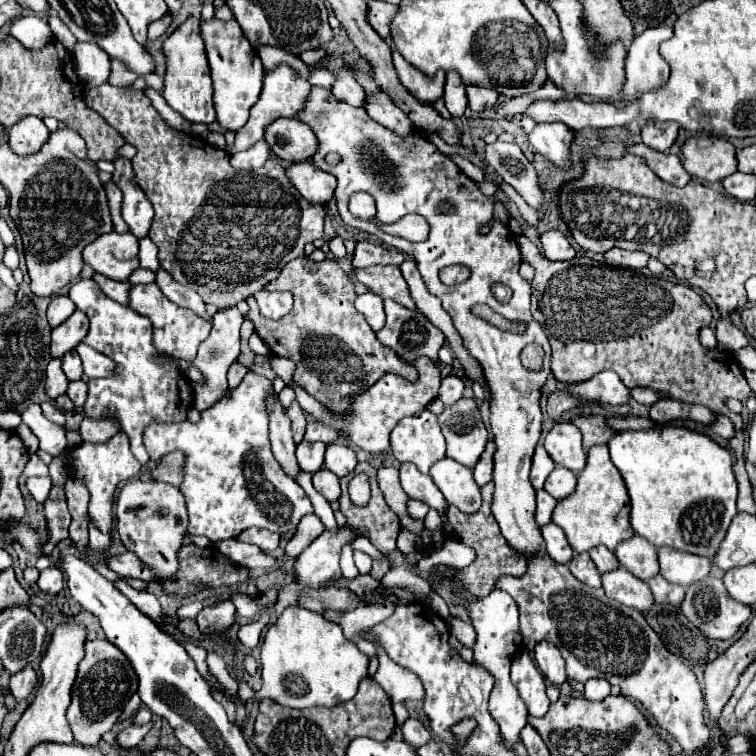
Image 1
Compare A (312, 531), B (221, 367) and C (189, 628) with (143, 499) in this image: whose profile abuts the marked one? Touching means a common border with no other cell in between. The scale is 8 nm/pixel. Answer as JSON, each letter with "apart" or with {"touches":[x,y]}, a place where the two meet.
{"A":"apart","B":"apart","C":"apart"}

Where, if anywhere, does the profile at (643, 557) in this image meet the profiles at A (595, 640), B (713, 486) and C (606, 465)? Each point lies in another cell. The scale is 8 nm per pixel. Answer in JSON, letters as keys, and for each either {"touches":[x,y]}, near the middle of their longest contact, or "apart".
{"A":"apart","B":{"touches":[646,540]},"C":{"touches":[622,541]}}

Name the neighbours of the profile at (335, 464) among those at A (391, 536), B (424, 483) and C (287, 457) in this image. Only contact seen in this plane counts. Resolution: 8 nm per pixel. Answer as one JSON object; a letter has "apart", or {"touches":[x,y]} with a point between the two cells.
{"A":{"touches":[351,472]},"B":"apart","C":"apart"}

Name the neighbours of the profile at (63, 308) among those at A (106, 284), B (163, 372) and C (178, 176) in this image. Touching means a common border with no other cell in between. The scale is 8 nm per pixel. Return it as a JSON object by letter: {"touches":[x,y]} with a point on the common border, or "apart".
{"A":"apart","B":{"touches":[72,301]},"C":"apart"}

